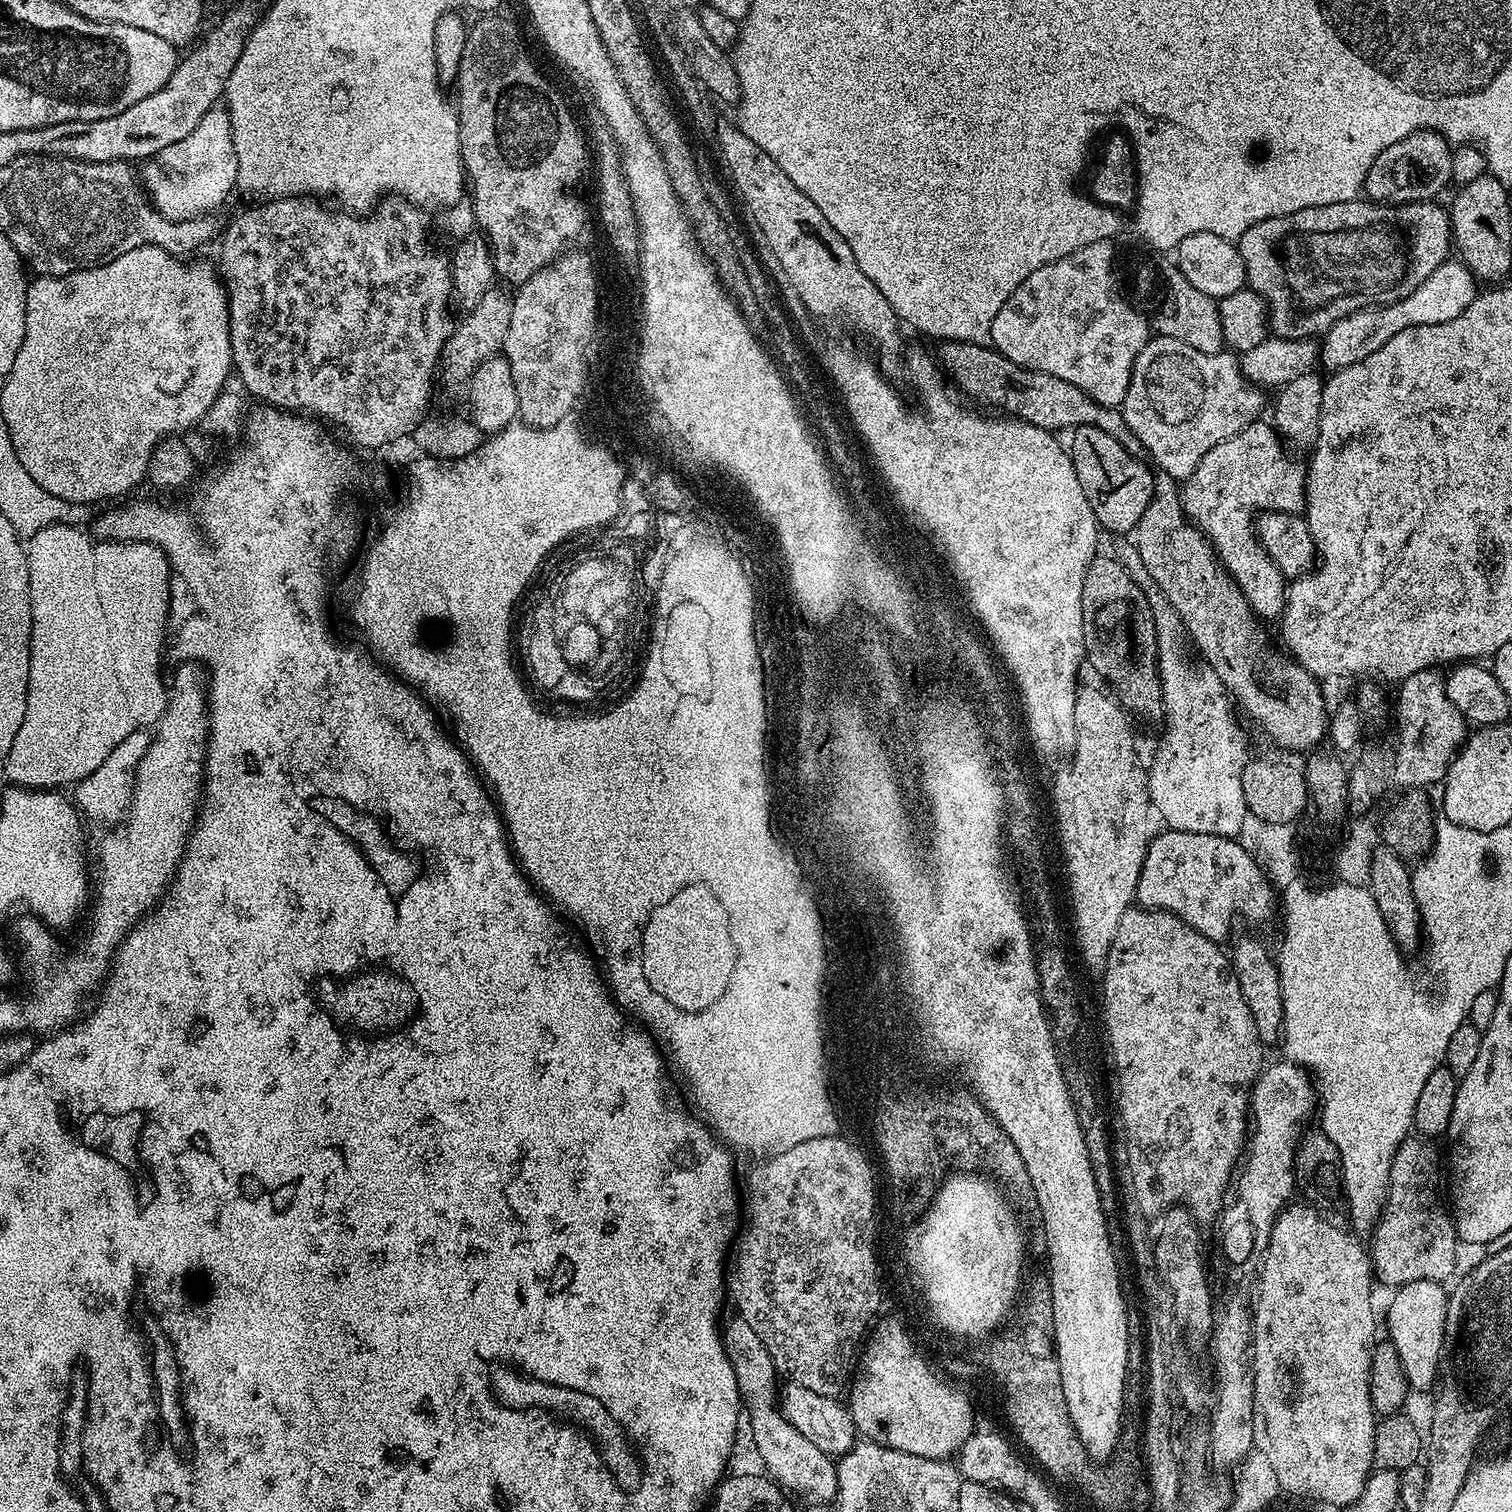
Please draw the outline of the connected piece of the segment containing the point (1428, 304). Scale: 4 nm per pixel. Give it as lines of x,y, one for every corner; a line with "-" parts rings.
1449,258
1422,285
1410,290
1404,300
1374,304
1370,308
1351,312
1346,318
1330,325
1328,331
1323,333
1318,348
1319,363
1324,363
1329,373
1339,372
1354,362
1362,362
1362,358
1374,354
1374,350
1382,350
1382,346
1386,346
1386,342
1390,342
1390,338
1402,330
1453,321
1462,314
1462,310
1470,306
1470,302
1476,300
1477,295
1478,281
1473,273
1459,260

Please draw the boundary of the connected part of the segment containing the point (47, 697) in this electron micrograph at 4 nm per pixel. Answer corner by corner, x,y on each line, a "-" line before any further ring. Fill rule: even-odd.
48,528
48,532
40,532
36,540
32,540
32,608
36,608
36,640
32,640
32,684
40,684
40,696
26,694
26,718
22,718
22,726
18,726
18,734
14,734
14,742
10,746
10,754
2,765
2,772
9,776
13,785
37,790
60,790
69,784
75,786
85,780
106,758
110,758
110,750
122,742
122,738
130,738
130,734
141,731
136,724
112,724
112,720
124,720
124,712
128,712
128,690
160,690
160,676
156,676
156,652
160,652
160,644
156,644
156,632
164,628
164,604
168,604
168,584
164,584
164,556
156,552
156,548
144,548
144,544
132,544
132,548
112,548
112,544
88,544
80,532
68,532
68,528

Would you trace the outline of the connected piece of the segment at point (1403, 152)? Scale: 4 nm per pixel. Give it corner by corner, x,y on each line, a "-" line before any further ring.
1413,134
1382,150
1367,171
1363,186
1365,195
1375,203
1387,204
1408,204
1410,201
1432,200
1436,197
1442,186
1451,181
1454,161
1449,157
1447,141
1433,137
1422,138

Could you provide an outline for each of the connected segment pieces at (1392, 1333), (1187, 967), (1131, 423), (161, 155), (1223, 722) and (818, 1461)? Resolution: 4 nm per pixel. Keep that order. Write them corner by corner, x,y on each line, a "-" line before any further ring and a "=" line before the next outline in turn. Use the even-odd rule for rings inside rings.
1419,1280
1409,1284
1399,1285
1388,1304
1387,1339
1391,1340
1398,1358
1402,1362
1402,1370
1408,1379
1409,1389
1431,1389
1437,1383
1438,1373
1442,1368
1444,1355
1444,1327
1446,1326
1446,1310
1448,1309
1448,1292
1439,1280
=
1131,906
1122,914
1117,932
1109,945
1109,952
1102,967
1104,973
1104,1028
1108,1031
1108,1048
1112,1051
1112,1060
1116,1063
1116,1104
1120,1107
1120,1120
1124,1123
1123,1151
1130,1156
1132,1173
1136,1179
1140,1204
1146,1209
1160,1208
1168,1201
1189,1200
1192,1208
1201,1211
1207,1222
1217,1219
1218,1213
1225,1207
1224,1191
1229,1191
1230,1181
1242,1160
1246,1141
1250,1135
1250,1093
1252,1085
1265,1067
1265,1045
1258,1034
1254,1014
1242,994
1236,972
1232,968
1229,953
1224,952
1217,941
1206,938
1201,932
1189,926
1182,918
1172,912
1149,910
=
1157,335
1136,355
1122,411
1126,426
1141,449
1152,455
1151,463
1160,467
1159,471
1171,480
1183,482
1194,474
1198,462
1209,450
1223,440
1229,440
1259,417
1256,415
1264,408
1263,395
1265,393
1244,376
1239,359
1231,351
1202,354
1194,350
1194,346
1186,346
1186,342
1178,342
1178,338
=
217,106
202,116
183,140
149,157
140,170
140,182
154,208
167,220
193,220
210,214
224,203
237,178
232,127
227,109
=
1161,692
1161,696
1164,736
1147,769
1151,802
1171,831
1237,837
1248,815
1241,772
1250,759
1237,717
1224,712
1192,712
1192,716
1176,720
1168,708
1168,692
=
739,1314
723,1321
720,1329
720,1340
724,1344
724,1352
730,1358
734,1370
734,1378
740,1387
740,1398
746,1409
746,1424
752,1427
752,1440
756,1443
756,1452
764,1463
763,1471
775,1480
785,1493
797,1492
805,1496
805,1501
828,1504
835,1501
838,1490
837,1461
827,1456
810,1438
806,1438
788,1419
781,1414
778,1403
778,1373
774,1366
774,1358
770,1358
770,1350
762,1346
762,1338
754,1334
750,1322
746,1322

